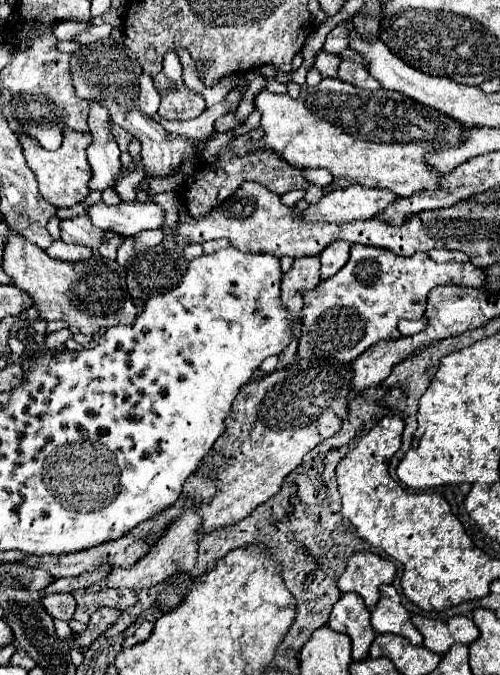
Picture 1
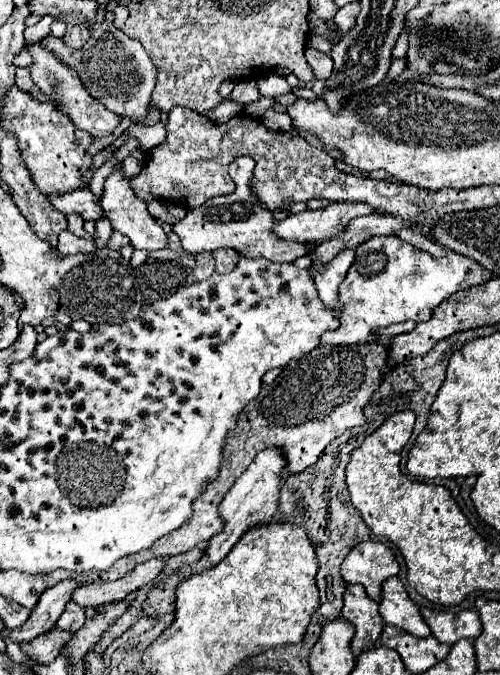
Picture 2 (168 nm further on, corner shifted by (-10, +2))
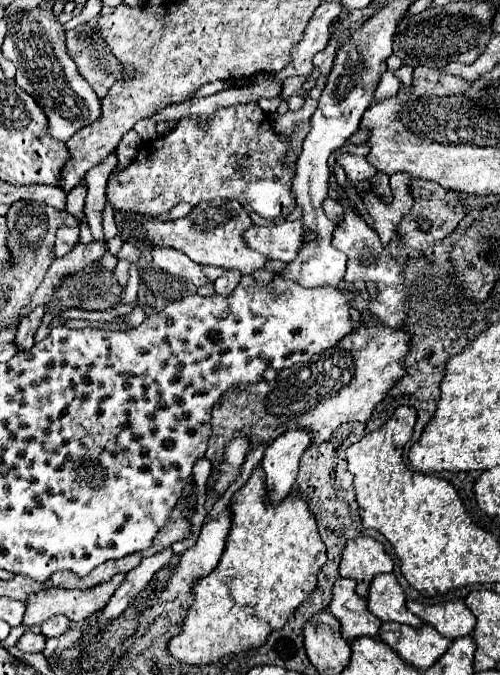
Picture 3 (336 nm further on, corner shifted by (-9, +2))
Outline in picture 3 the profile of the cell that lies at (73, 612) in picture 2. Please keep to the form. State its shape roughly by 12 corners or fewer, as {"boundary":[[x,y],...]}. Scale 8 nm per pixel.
{"boundary":[[59,614],[41,624],[41,634],[61,636],[71,628],[71,620]]}

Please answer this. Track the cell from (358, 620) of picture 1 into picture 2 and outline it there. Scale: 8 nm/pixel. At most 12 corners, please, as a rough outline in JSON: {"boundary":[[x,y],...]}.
{"boundary":[[346,586],[342,618],[356,656],[378,644],[384,620],[364,586]]}

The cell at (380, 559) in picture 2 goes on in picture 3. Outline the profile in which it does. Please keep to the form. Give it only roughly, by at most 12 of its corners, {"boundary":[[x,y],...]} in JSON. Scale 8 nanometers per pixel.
{"boundary":[[359,536],[345,544],[339,574],[359,596],[393,560],[381,542]]}

